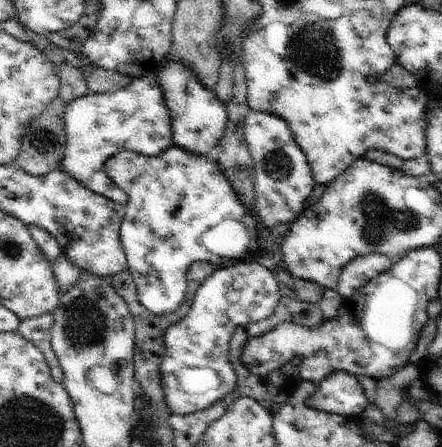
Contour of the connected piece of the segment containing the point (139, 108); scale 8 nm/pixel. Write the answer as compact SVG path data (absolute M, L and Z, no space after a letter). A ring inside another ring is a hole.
M156 74L135 78L122 90L112 94L88 93L65 106L65 131L67 134L64 158L60 170L68 172L80 186L125 205L128 196L120 190L104 170L108 158L124 151L144 156L156 156L173 144L173 130L164 92L158 86Z

